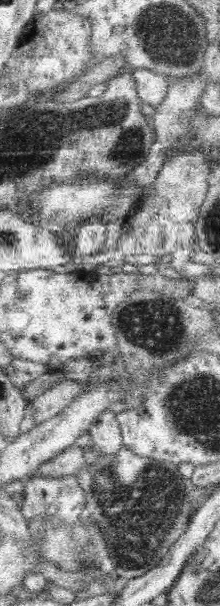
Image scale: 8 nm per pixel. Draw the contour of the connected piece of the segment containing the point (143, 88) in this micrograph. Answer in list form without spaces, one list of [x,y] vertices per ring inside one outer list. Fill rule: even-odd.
[[[130,68],[129,72],[138,83],[138,94],[148,110],[156,110],[163,104],[170,90],[170,82],[165,75],[147,69]]]

